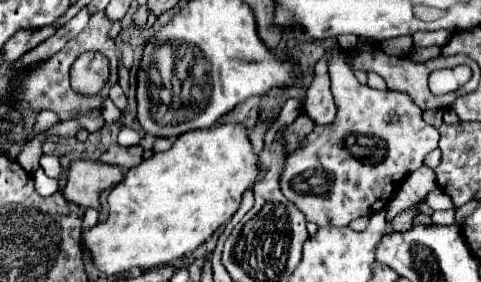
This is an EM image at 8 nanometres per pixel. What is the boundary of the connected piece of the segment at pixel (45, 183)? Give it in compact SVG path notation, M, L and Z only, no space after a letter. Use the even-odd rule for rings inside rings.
M41 168L33 172L33 178L35 178L35 188L39 190L39 194L47 196L47 194L59 190L59 182L55 178L49 178Z

